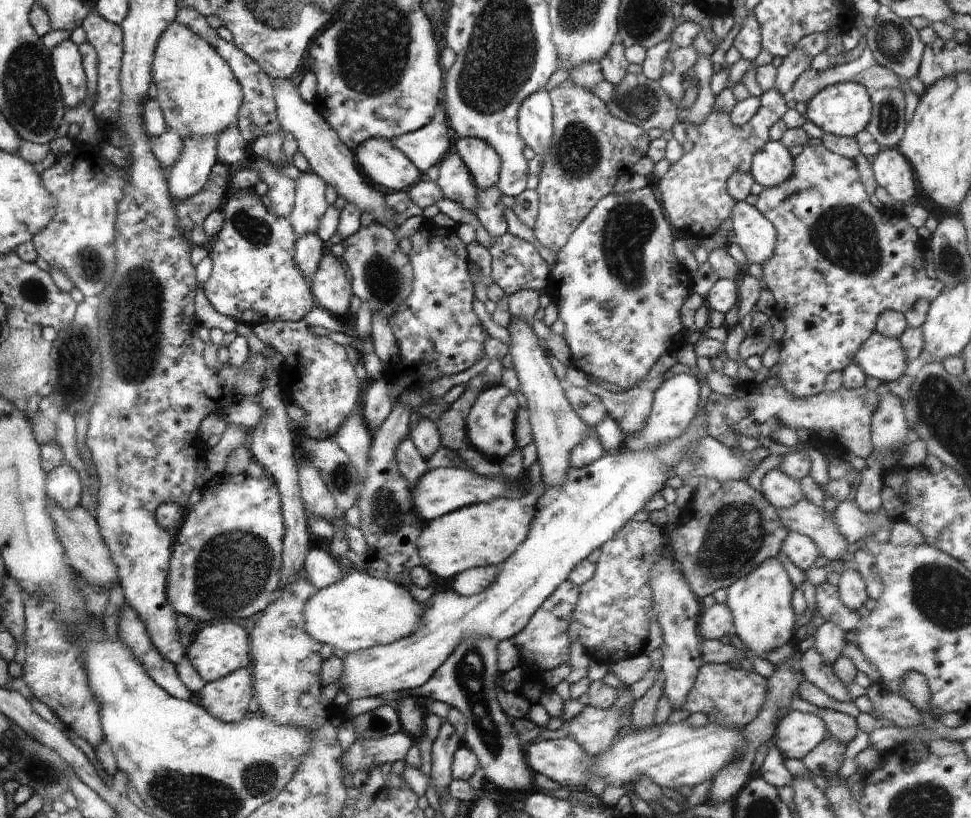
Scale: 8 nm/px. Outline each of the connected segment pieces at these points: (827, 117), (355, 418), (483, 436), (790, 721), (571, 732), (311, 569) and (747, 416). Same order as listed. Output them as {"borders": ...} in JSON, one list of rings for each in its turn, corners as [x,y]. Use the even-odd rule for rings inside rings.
{"borders":[[[[840,82],[821,90],[807,102],[807,120],[822,128],[826,133],[844,137],[855,137],[859,132],[866,130],[872,118],[872,100],[866,87],[858,82]]],[[[355,411],[350,418],[346,418],[342,426],[330,439],[334,441],[348,456],[358,470],[360,482],[366,476],[366,468],[370,464],[370,446],[374,430],[366,424],[362,412]]],[[[492,384],[485,386],[482,394],[472,404],[468,416],[466,416],[466,432],[474,450],[478,450],[484,456],[506,456],[514,450],[514,421],[518,414],[518,401],[514,393],[506,386]]],[[[790,711],[776,727],[776,748],[785,758],[802,760],[829,736],[828,728],[816,714]]],[[[623,684],[616,692],[616,702],[610,708],[596,709],[588,705],[578,716],[569,720],[567,736],[579,742],[590,756],[606,752],[616,741],[615,738],[621,729],[622,708],[634,704],[630,686]]],[[[312,546],[306,554],[304,570],[308,580],[317,589],[328,588],[331,584],[336,584],[342,577],[339,563],[325,549]]],[[[772,376],[766,377],[758,386],[746,387],[745,390],[740,390],[738,386],[732,395],[722,395],[720,393],[712,391],[708,397],[707,404],[705,406],[704,414],[706,414],[706,432],[714,440],[721,442],[728,450],[734,450],[734,452],[741,452],[738,448],[737,438],[758,438],[758,436],[764,436],[771,440],[772,432],[778,430],[778,428],[792,428],[792,430],[812,430],[813,432],[820,432],[824,434],[831,434],[848,450],[850,454],[866,460],[868,456],[873,452],[871,435],[871,420],[876,412],[876,408],[880,404],[880,394],[876,392],[876,389],[868,389],[867,387],[857,389],[847,389],[842,386],[838,390],[819,392],[818,394],[796,398],[792,394],[788,394],[784,390],[784,386],[780,384],[780,380],[776,380]]]]}

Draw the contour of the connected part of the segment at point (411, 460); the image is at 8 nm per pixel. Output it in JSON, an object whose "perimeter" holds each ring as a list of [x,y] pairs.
{"perimeter":[[[406,436],[398,446],[396,446],[396,464],[400,474],[406,479],[410,487],[416,486],[420,478],[429,470],[426,461],[420,456],[420,450],[412,442],[409,436]]]}

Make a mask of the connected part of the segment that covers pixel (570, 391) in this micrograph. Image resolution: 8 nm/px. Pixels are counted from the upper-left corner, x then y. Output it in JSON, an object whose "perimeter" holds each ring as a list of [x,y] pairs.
{"perimeter":[[[572,385],[565,390],[565,395],[572,410],[575,410],[590,429],[594,429],[606,418],[607,411],[604,403],[600,397],[591,394],[588,389]]]}

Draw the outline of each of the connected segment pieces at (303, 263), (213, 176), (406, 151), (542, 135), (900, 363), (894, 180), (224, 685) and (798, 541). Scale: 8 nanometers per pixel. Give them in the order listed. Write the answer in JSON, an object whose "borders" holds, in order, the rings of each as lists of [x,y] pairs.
{"borders":[[[[306,234],[304,238],[296,239],[294,247],[294,260],[300,272],[310,283],[318,268],[323,255],[323,241],[317,234]]],[[[218,162],[212,167],[208,182],[198,194],[184,200],[171,198],[178,218],[178,228],[184,236],[190,237],[194,228],[203,225],[208,214],[220,209],[232,171],[232,167]]],[[[444,103],[438,104],[434,118],[416,132],[402,134],[389,140],[394,148],[414,163],[420,172],[438,165],[450,148],[449,124]]],[[[538,90],[520,105],[517,127],[525,146],[532,148],[537,158],[550,149],[553,134],[553,106],[548,90]]],[[[878,331],[860,346],[852,362],[856,362],[864,374],[883,382],[896,382],[900,376],[911,371],[908,358],[898,338],[886,338]]],[[[898,149],[880,150],[871,160],[876,186],[882,186],[896,202],[911,202],[916,194],[914,170]]],[[[250,667],[236,669],[220,680],[207,682],[200,693],[200,704],[216,720],[240,722],[249,715],[248,703],[254,695]]],[[[788,532],[781,551],[790,562],[804,571],[814,567],[816,559],[821,556],[820,548],[812,542],[812,539],[799,532]]]]}

